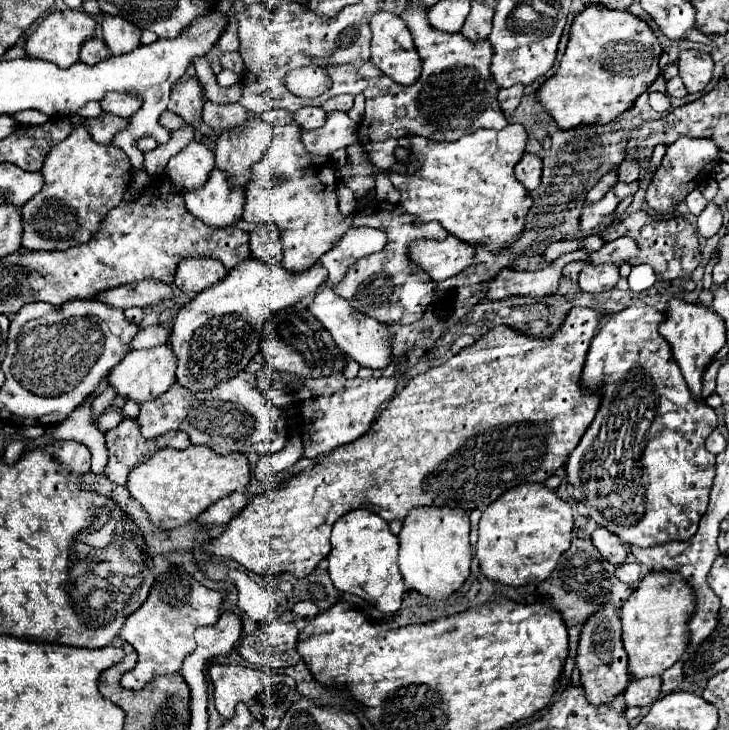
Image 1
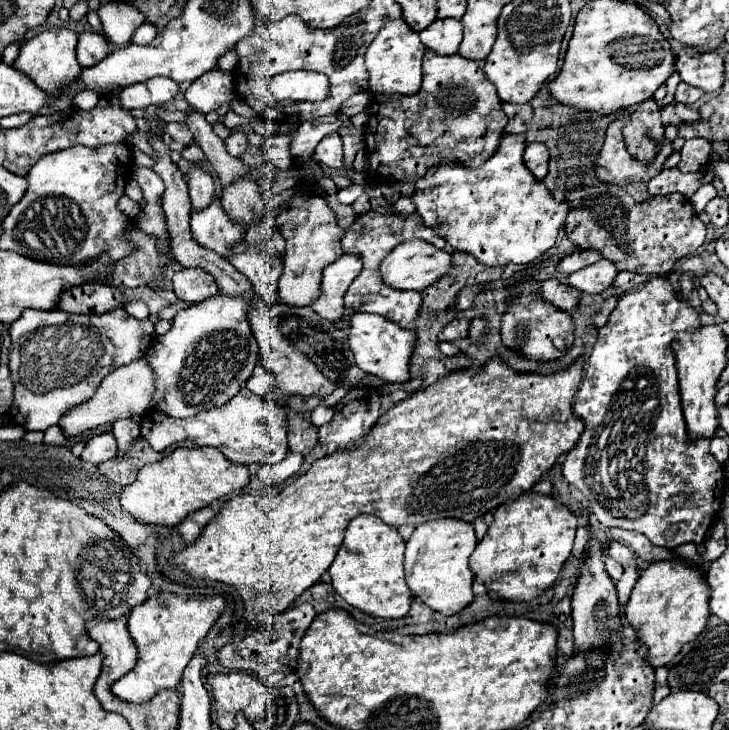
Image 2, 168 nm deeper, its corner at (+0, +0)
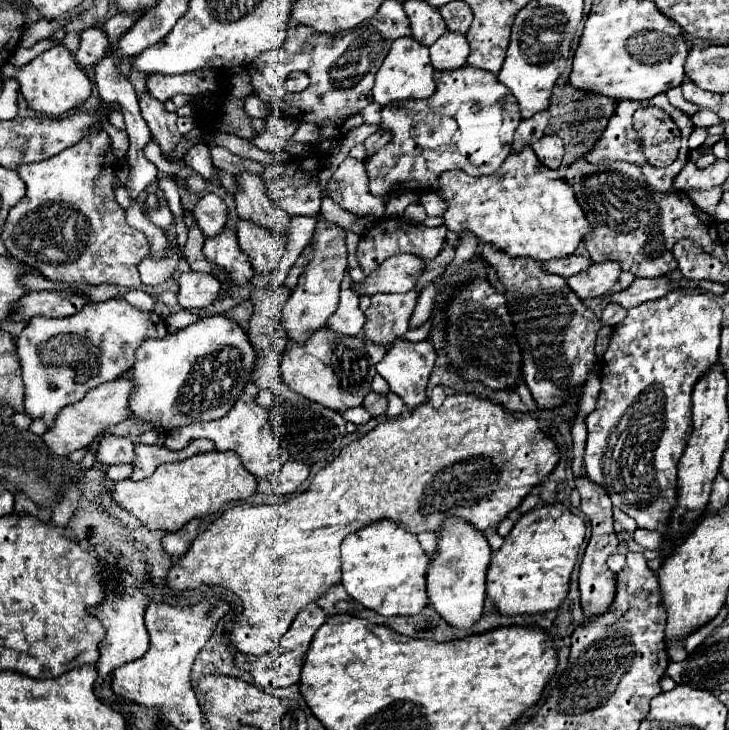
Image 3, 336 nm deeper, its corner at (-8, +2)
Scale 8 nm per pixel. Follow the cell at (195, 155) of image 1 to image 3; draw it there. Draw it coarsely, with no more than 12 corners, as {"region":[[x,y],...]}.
{"region":[[206,194],[192,216],[204,236],[218,236],[228,208],[220,196]]}

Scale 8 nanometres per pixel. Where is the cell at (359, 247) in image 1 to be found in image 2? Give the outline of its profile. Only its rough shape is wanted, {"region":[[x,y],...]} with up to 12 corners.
{"region":[[342,254],[322,272],[320,296],[310,304],[338,322],[344,292],[360,274],[358,254]]}

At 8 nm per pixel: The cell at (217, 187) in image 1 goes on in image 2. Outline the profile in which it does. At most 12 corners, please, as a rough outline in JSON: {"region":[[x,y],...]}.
{"region":[[220,198],[192,210],[192,238],[228,258],[246,234]]}

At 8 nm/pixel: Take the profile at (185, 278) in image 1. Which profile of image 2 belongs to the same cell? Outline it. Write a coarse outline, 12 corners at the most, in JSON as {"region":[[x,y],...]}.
{"region":[[206,270],[174,274],[174,294],[190,304],[218,294]]}

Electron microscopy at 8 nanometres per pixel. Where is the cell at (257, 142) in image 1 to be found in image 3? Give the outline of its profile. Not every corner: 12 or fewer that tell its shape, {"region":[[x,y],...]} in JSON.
{"region":[[238,220],[238,244],[256,274],[276,270],[282,242],[262,226]]}

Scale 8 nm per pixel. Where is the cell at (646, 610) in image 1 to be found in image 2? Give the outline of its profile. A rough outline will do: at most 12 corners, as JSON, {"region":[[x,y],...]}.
{"region":[[676,560],[640,574],[624,616],[652,668],[710,616],[704,572]]}

